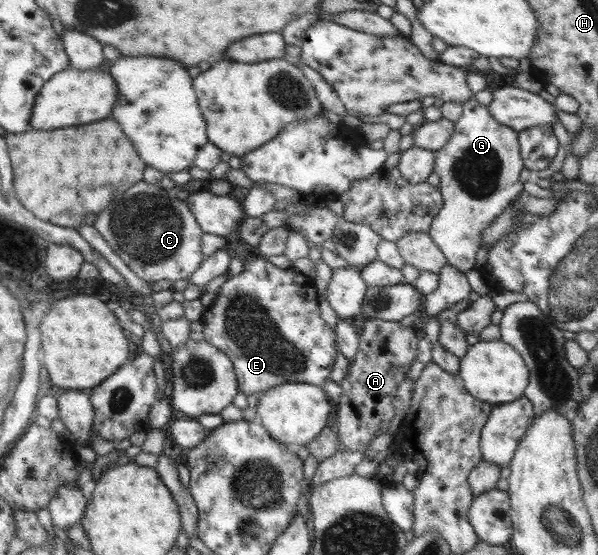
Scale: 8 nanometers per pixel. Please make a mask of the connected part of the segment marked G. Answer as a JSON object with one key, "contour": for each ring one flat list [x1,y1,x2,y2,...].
{"contour":[[472,95,469,100,462,103,462,115,454,122,454,130,443,148,434,151,434,172,439,175,440,183,437,186,442,194,443,208,435,216,429,236,437,244,437,248,447,259,447,263,458,270,466,272,473,269,477,251,482,248,481,234,483,230,505,212,509,204,517,199,523,191,523,183,519,180,519,174,524,168,518,143,518,132,499,124,490,115,488,107,477,102]]}

